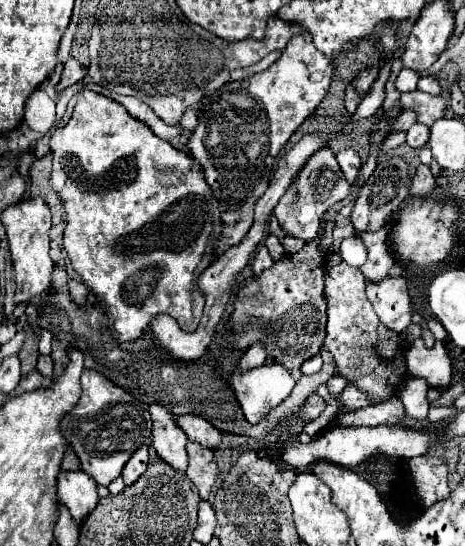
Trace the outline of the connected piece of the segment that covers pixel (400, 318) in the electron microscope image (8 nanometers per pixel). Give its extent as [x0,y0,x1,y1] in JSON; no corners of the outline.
[367,277,411,333]

